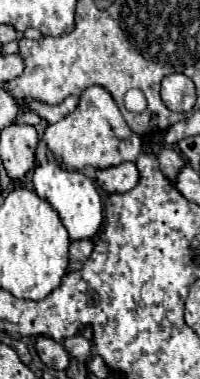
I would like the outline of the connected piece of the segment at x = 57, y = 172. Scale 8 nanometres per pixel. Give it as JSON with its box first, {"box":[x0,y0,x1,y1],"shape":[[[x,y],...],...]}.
{"box":[33,162,103,242],"shape":[[[47,162],[47,164],[41,164],[35,168],[33,184],[35,184],[37,196],[43,198],[45,202],[49,202],[57,210],[63,226],[69,232],[71,242],[89,240],[99,232],[101,222],[103,222],[103,206],[101,206],[101,196],[91,178],[87,178],[85,174],[75,172],[75,170],[69,172],[63,166],[59,166],[57,162]]]}

